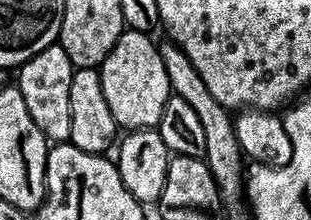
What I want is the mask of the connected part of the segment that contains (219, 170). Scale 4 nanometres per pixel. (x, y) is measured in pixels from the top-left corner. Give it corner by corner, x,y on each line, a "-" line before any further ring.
168,40
160,43
159,49
163,56
163,68
167,72
170,91
176,97
187,100
191,108
195,108
195,116
199,116
199,121
203,124
203,133
207,148
205,149
205,161
208,162
211,172
215,176
218,188
221,189
221,197
226,203
242,201
243,179
247,174
247,162
241,153
241,145
237,139
237,127
230,111
215,96
211,96
211,91
207,89
207,84
203,84
203,76
195,72
191,60
174,42

